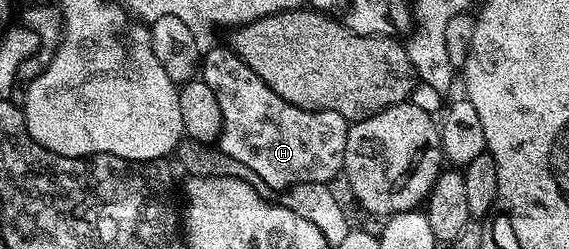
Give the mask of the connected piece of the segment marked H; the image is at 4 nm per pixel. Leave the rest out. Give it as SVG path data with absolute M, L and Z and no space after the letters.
M225 45L204 52L199 64L199 75L207 85L211 85L211 89L215 89L215 101L219 101L223 117L219 136L220 151L227 157L233 157L247 165L260 182L265 182L269 187L290 189L303 182L329 185L333 183L332 179L336 175L342 174L350 120L344 119L334 111L308 111L283 101L283 97L275 94L234 51Z

